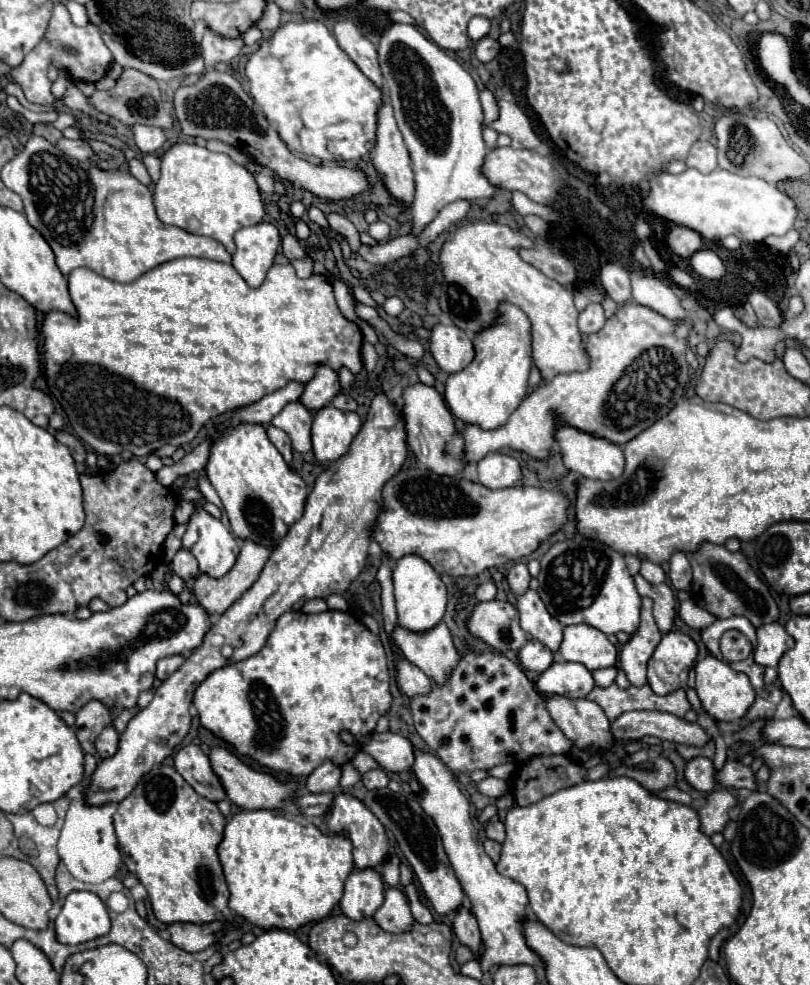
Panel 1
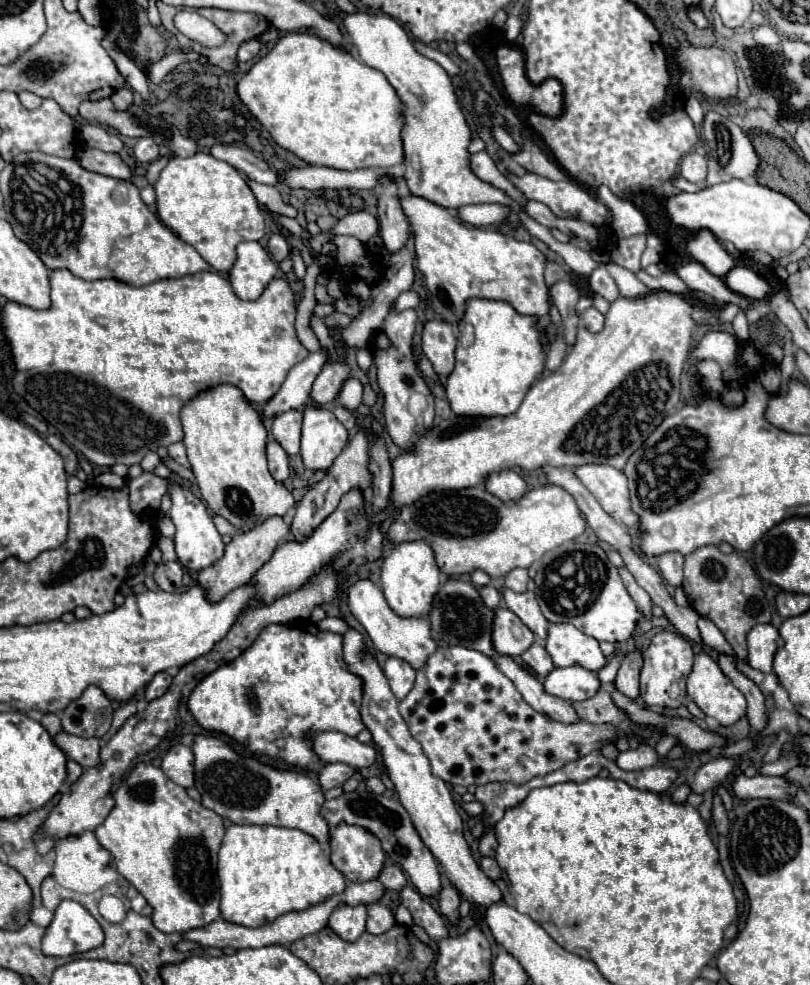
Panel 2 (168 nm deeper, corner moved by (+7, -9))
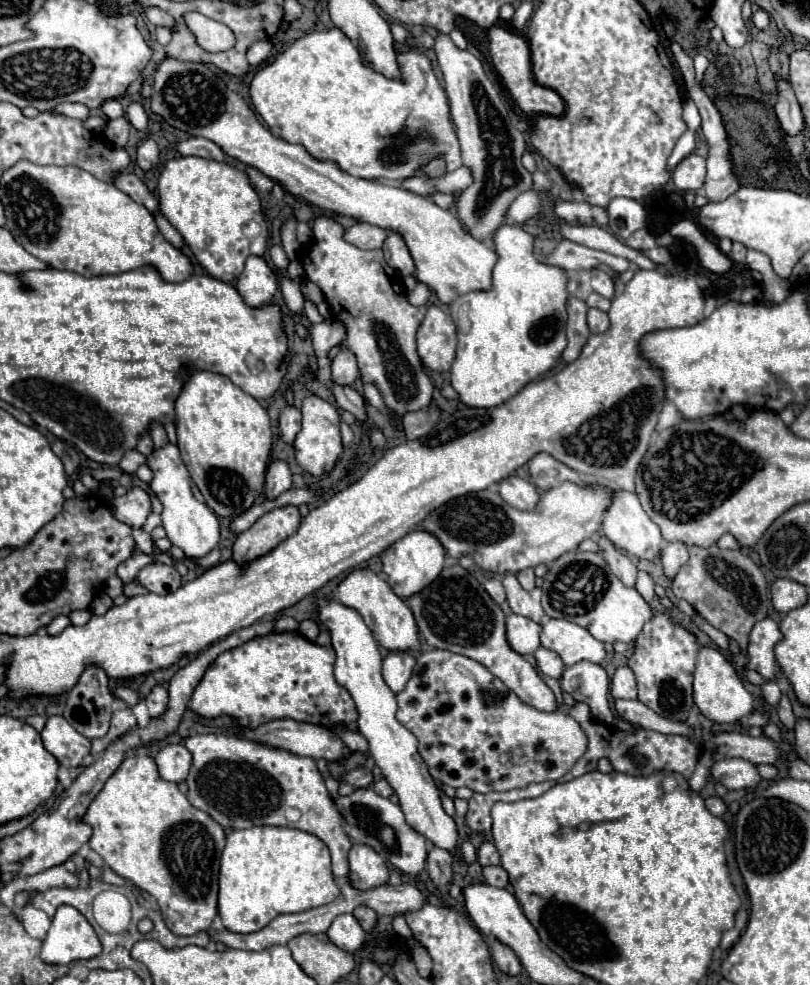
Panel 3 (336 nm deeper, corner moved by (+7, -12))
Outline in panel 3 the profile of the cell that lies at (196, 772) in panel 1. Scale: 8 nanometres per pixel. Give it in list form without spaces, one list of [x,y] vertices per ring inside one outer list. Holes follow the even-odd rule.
[[[166,745],[158,751],[156,765],[158,765],[158,773],[162,779],[180,783],[188,777],[192,757],[184,745]]]

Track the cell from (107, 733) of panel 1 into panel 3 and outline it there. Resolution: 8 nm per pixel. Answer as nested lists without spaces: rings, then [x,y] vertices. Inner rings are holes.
[[[62,715],[48,717],[40,737],[44,749],[50,751],[62,767],[78,767],[82,757],[90,753],[90,739],[78,733]]]

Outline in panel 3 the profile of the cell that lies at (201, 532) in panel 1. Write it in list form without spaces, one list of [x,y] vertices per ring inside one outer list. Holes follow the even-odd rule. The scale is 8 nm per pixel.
[[[166,443],[164,447],[154,449],[150,455],[146,455],[146,465],[154,473],[150,481],[150,489],[162,501],[162,527],[166,529],[166,537],[172,541],[172,545],[180,547],[188,559],[210,553],[218,545],[220,525],[214,511],[210,511],[206,503],[196,501],[196,497],[192,495],[190,475],[180,457],[178,447]]]

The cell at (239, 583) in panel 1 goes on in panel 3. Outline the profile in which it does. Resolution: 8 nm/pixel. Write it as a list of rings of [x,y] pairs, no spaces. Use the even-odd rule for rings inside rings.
[[[294,505],[272,509],[270,513],[262,515],[246,533],[240,533],[232,551],[234,561],[246,565],[248,561],[266,555],[276,545],[280,545],[286,537],[296,533],[300,525],[300,511]]]

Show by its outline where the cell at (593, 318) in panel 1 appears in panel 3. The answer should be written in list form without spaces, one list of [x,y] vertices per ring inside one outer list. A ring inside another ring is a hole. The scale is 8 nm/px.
[[[588,309],[588,325],[592,333],[604,333],[610,327],[608,313],[600,309]]]

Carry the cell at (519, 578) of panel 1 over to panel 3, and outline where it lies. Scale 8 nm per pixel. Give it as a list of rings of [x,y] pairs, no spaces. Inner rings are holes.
[[[524,569],[524,571],[520,571],[516,577],[518,577],[520,585],[522,585],[526,591],[532,591],[532,589],[536,587],[536,575],[534,575],[534,569]]]

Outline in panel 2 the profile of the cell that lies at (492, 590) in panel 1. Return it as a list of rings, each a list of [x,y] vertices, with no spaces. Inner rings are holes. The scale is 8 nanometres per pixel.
[[[492,586],[480,588],[480,596],[482,596],[486,608],[490,608],[490,610],[494,610],[500,604],[500,592],[496,588],[492,588]]]

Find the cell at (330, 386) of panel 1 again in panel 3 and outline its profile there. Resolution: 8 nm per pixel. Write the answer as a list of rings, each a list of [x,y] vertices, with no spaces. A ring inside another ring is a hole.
[[[346,345],[340,347],[338,355],[332,361],[332,379],[338,385],[352,385],[358,379],[358,363],[354,353]]]

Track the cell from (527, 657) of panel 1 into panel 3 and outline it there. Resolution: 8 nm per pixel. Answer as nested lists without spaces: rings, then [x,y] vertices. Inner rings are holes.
[[[538,647],[536,653],[534,653],[534,657],[536,657],[536,663],[538,663],[538,667],[542,669],[544,675],[554,677],[554,679],[558,679],[562,675],[564,663],[558,657],[558,653],[554,653],[554,651],[546,649],[546,647]]]

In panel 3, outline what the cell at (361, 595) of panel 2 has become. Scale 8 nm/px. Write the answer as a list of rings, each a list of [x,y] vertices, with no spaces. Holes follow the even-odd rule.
[[[354,569],[336,587],[336,599],[356,609],[370,627],[374,639],[388,651],[418,651],[418,627],[406,601],[402,601],[390,585],[370,569]]]

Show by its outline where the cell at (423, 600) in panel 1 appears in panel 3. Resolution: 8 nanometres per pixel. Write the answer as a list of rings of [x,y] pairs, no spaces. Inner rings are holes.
[[[410,531],[406,537],[402,537],[400,541],[396,541],[386,549],[382,557],[382,569],[388,575],[388,585],[392,587],[392,591],[398,597],[408,599],[410,595],[420,593],[426,585],[430,585],[440,575],[444,567],[444,559],[446,559],[446,549],[432,533]]]

